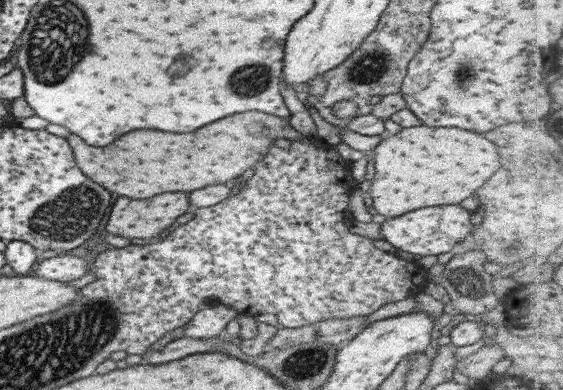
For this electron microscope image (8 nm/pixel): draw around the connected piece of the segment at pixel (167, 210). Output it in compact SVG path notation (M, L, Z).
M160 193L150 199L126 199L118 197L112 205L112 211L108 213L110 219L106 223L106 231L118 237L126 237L129 240L138 239L157 240L168 229L168 225L184 215L188 209L188 197L184 193Z

